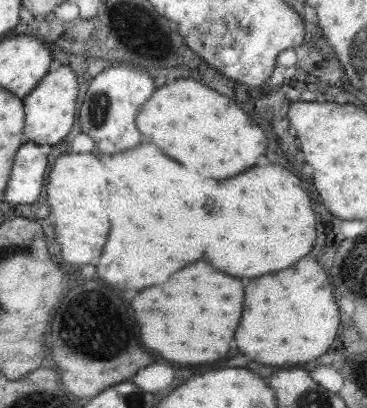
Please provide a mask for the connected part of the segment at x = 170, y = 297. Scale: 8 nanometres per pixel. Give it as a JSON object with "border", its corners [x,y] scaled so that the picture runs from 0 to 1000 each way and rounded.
{"border":[[[534,640],[490,664],[480,664],[447,699],[387,708],[360,738],[354,752],[381,797],[381,831],[398,850],[431,860],[447,880],[480,890],[567,890],[610,875],[627,855],[638,806],[659,767],[659,699],[649,684],[578,664],[556,640]]]}

